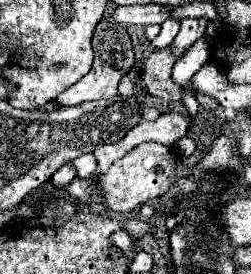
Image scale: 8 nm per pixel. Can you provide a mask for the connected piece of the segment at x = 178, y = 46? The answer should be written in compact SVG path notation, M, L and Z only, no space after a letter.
M182 19L182 29L176 35L176 39L170 43L170 49L174 49L174 55L178 59L186 53L186 49L192 43L196 43L204 35L206 23L208 23L208 19Z

